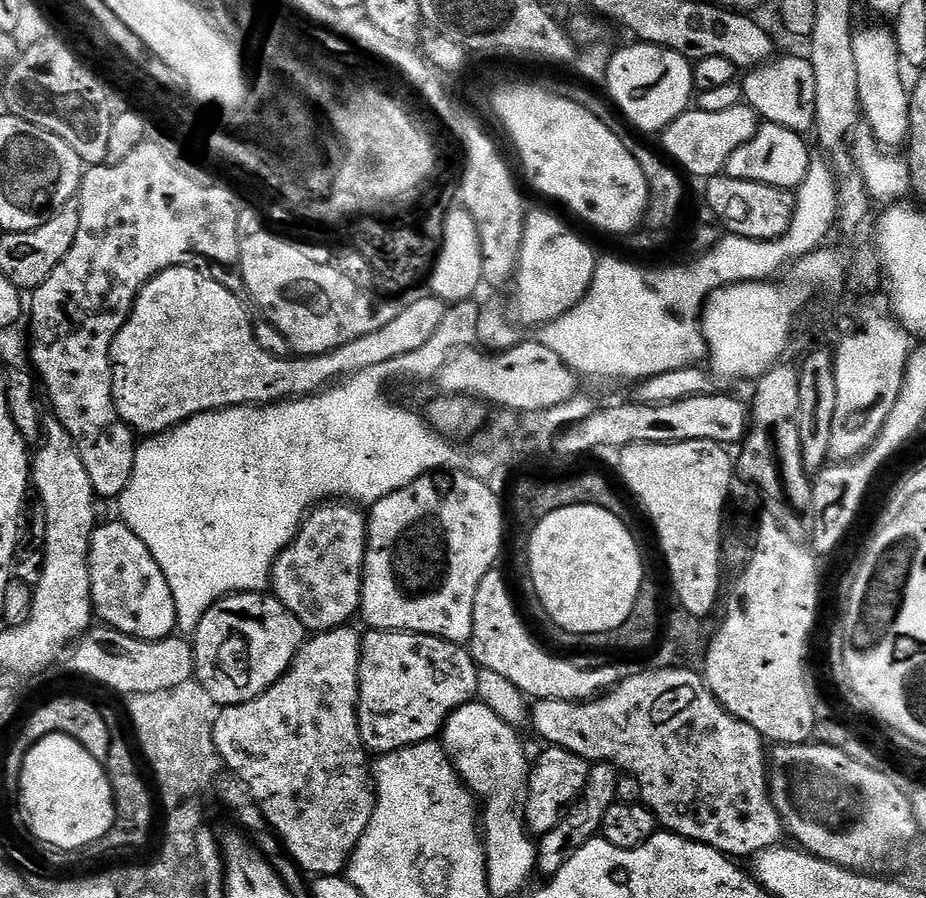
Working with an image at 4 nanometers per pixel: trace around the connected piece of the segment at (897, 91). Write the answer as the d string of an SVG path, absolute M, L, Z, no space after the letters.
M864 28L852 38L854 46L854 66L858 66L858 94L863 119L868 119L867 131L876 137L877 144L888 150L896 150L907 141L910 126L909 85L904 85L904 76L900 73L902 61L898 54L893 29Z

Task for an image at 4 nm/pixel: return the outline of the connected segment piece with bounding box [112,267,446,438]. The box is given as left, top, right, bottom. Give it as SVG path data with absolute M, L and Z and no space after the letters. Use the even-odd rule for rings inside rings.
M189 267L171 268L165 272L160 272L141 290L136 299L136 304L132 308L132 313L128 315L128 320L122 326L122 330L118 330L118 334L112 343L112 393L114 394L114 402L118 414L130 425L133 432L141 437L151 438L160 435L162 432L171 432L182 422L186 422L203 412L217 412L223 408L237 408L243 404L259 404L261 406L279 404L281 400L291 400L301 396L312 396L315 392L323 392L325 388L353 376L356 372L370 370L374 366L382 366L382 362L402 358L402 354L414 354L414 350L426 346L426 342L430 342L430 338L434 338L434 330L438 330L438 326L442 324L442 318L446 311L445 301L437 299L434 295L425 294L421 300L416 300L413 304L407 305L405 303L401 307L399 314L394 318L390 318L390 322L386 322L386 326L374 330L374 334L362 334L362 338L354 338L354 342L346 342L346 346L338 346L321 356L300 356L299 358L283 360L282 358L274 358L274 354L266 354L266 350L262 350L262 346L258 346L258 338L252 329L254 320L253 317L248 317L248 312L244 309L244 303L245 301L241 297L235 296L230 290L226 290L226 286L222 286L207 272L200 272L196 268Z

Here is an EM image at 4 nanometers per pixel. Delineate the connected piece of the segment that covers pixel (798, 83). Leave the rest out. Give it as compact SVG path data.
M800 56L773 58L743 77L744 103L750 105L761 121L786 126L801 134L813 131L816 123L816 91L811 59Z

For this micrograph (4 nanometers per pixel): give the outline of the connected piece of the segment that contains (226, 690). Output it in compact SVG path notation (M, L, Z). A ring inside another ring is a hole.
M233 592L230 596L223 596L217 604L210 606L210 610L206 610L206 614L202 614L202 622L198 622L191 637L196 663L194 679L205 687L216 705L250 702L283 678L305 639L306 630L302 622L298 622L298 618L294 618L294 614L290 614L290 610L286 610L275 596L264 592Z

